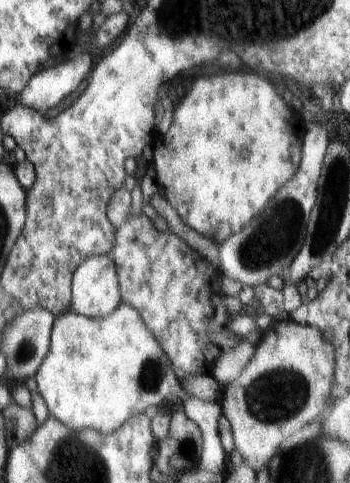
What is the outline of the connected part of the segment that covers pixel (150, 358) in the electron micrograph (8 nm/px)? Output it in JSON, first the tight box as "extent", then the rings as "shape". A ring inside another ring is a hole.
{"extent":[35,302,182,433],"shape":[[[123,302],[104,319],[82,316],[74,311],[55,316],[56,332],[51,333],[52,356],[44,360],[44,368],[40,368],[40,376],[35,376],[38,392],[44,398],[48,414],[70,430],[83,431],[92,428],[100,433],[110,433],[123,427],[136,415],[144,415],[149,406],[164,402],[168,396],[182,396],[182,386],[178,384],[172,366],[168,364],[168,356],[148,332],[144,320],[131,305]]]}

